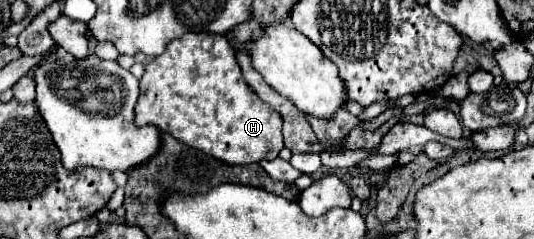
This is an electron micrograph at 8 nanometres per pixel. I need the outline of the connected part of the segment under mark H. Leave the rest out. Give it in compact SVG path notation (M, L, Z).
M185 34L167 44L165 52L145 64L145 74L141 78L141 96L135 106L135 124L141 122L159 126L165 132L171 132L177 140L211 154L221 162L235 164L255 164L261 160L273 160L283 148L281 126L283 118L271 110L257 94L243 82L241 68L235 60L235 52L229 46L225 36L207 36L207 34Z

